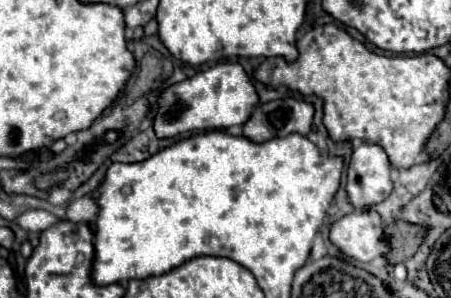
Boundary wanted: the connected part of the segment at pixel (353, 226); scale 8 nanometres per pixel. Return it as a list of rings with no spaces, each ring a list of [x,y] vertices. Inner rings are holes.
[[[364,209],[344,215],[330,227],[330,241],[348,259],[372,261],[388,253],[388,239],[382,233],[382,219],[376,211]]]

